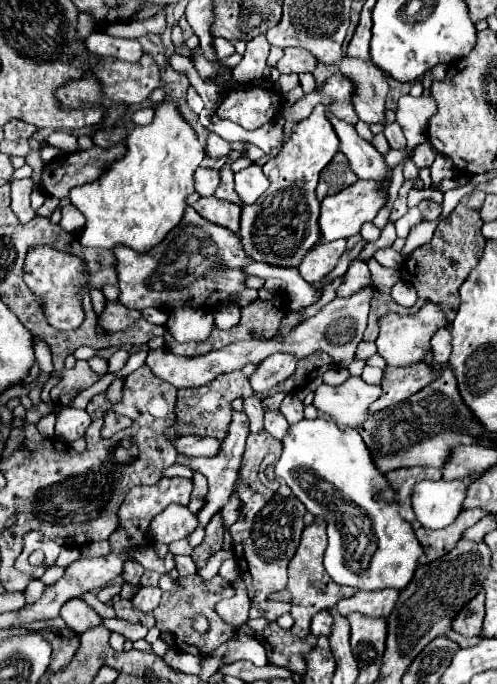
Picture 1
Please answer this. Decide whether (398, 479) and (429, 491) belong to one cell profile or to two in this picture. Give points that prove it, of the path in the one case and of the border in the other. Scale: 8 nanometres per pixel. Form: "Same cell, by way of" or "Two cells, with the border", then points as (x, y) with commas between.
Two cells, with the border (416, 519), (415, 513), (413, 512), (413, 507), (411, 506), (411, 496), (413, 495), (414, 487), (423, 480), (437, 481), (442, 479)

